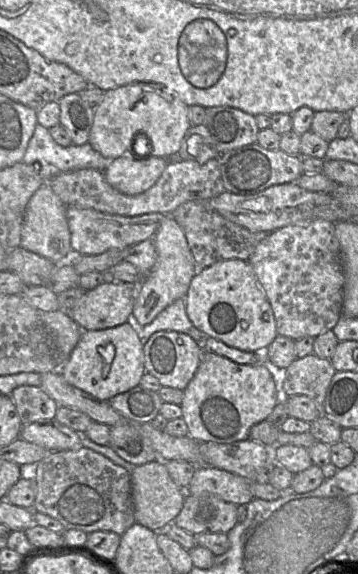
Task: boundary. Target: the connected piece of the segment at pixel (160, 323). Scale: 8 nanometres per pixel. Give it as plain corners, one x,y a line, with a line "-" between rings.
184,298
175,300
148,325
139,324
134,315
130,316
128,323
138,333
142,344
146,344
151,335
159,331
176,331
187,334
201,347
205,337
208,337
198,330
188,318

